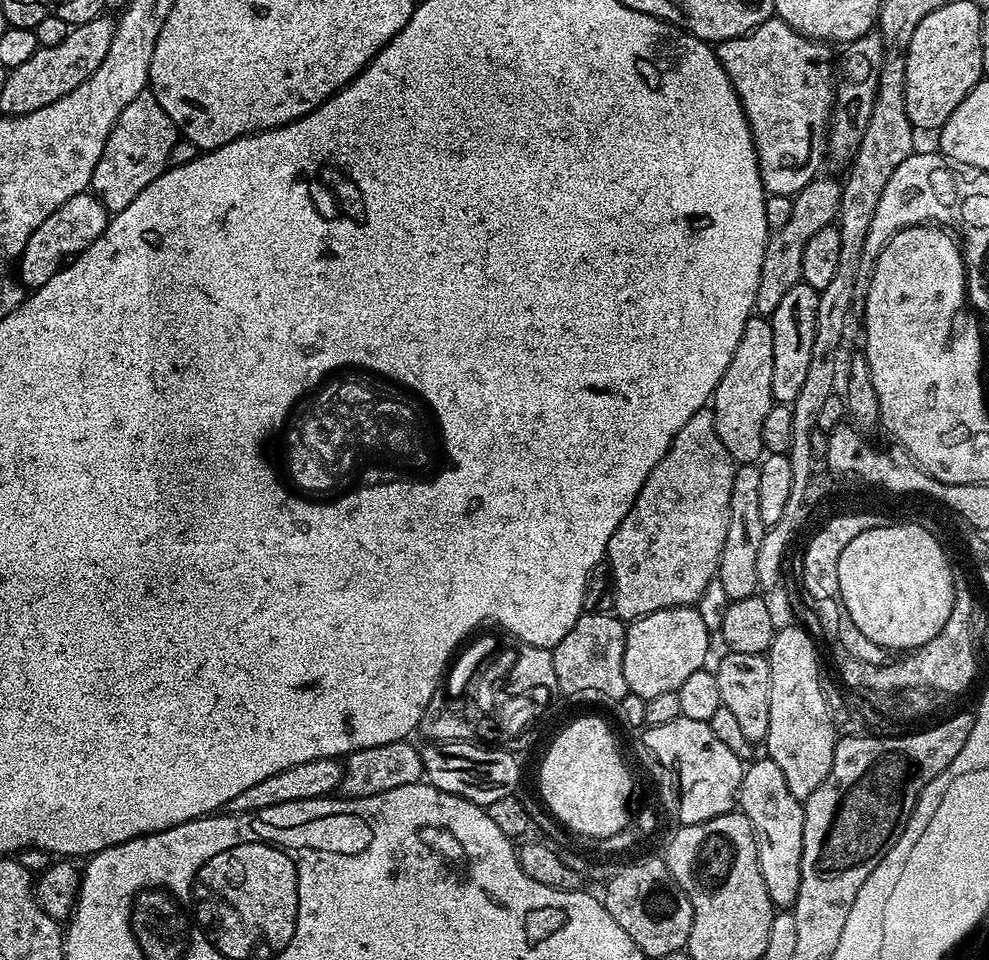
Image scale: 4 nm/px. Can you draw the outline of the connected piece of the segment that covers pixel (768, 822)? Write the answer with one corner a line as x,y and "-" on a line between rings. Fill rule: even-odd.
767,758
753,759
742,774
738,793
738,808
750,818
756,835
758,866
762,870
762,882
766,882
766,894
777,908
791,909
796,903
796,885
800,883
800,847
804,825
804,805
786,786
778,764

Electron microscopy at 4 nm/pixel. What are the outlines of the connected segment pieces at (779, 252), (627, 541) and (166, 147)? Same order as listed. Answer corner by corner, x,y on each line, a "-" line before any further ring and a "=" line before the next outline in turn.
823,176
810,181
802,191
796,193
792,201
790,219
786,222
786,226
775,229
769,235
768,245
764,251
764,261
762,262
762,274
758,278
758,294
754,309
757,316
771,317
772,312
778,310
778,302
782,302
782,298
786,298
786,290
790,290
795,284
801,283
802,250
806,246
806,242
810,242
810,238
814,238
814,234
818,234
818,230
829,227
839,217
841,181
839,179
837,181
831,180
830,177
=
705,410
694,414
694,418
690,418
690,422
686,422
686,426
682,426
682,430
678,430
670,450
664,455
662,462
658,462
658,466
654,466
654,470
650,470
650,478
646,478
642,490
638,490
638,498
634,502
634,506
630,506
630,514
626,514
626,518
622,518
618,530
614,530
608,543
606,565
608,564
609,570
612,571
612,604
616,607
613,608
615,615
619,616
621,620
625,622
641,620
646,614
654,614
658,610
687,608
695,605
696,601
702,598
702,590
706,590
710,581
717,579
720,551
724,545
726,530
730,522
730,490
734,486
734,474
737,467
736,461
730,458
726,446
722,446
722,438
718,438
716,423
711,411
=
146,90
138,94
138,98
134,98
134,102
130,102
122,114
118,114
110,130
110,138
106,138
102,158
94,168
90,192
109,214
126,210
126,206
130,206
130,202
134,202
134,198
138,198
138,194
142,194
142,190
154,182
154,178
168,171
170,150
174,150
177,138
175,122
170,114
166,114
166,110
162,110
153,92

